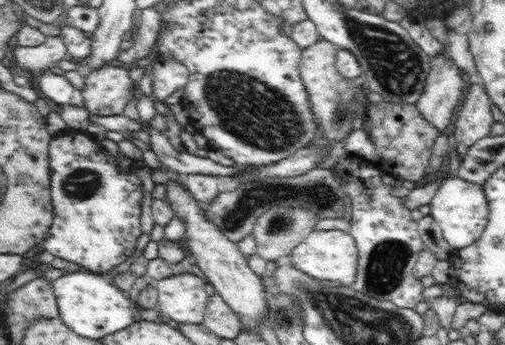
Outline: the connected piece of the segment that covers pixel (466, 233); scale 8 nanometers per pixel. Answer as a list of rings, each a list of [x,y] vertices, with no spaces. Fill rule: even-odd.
[[[447,176],[441,180],[430,207],[431,217],[439,224],[444,240],[455,250],[474,244],[488,224],[488,201],[483,185],[467,182],[458,176]]]

